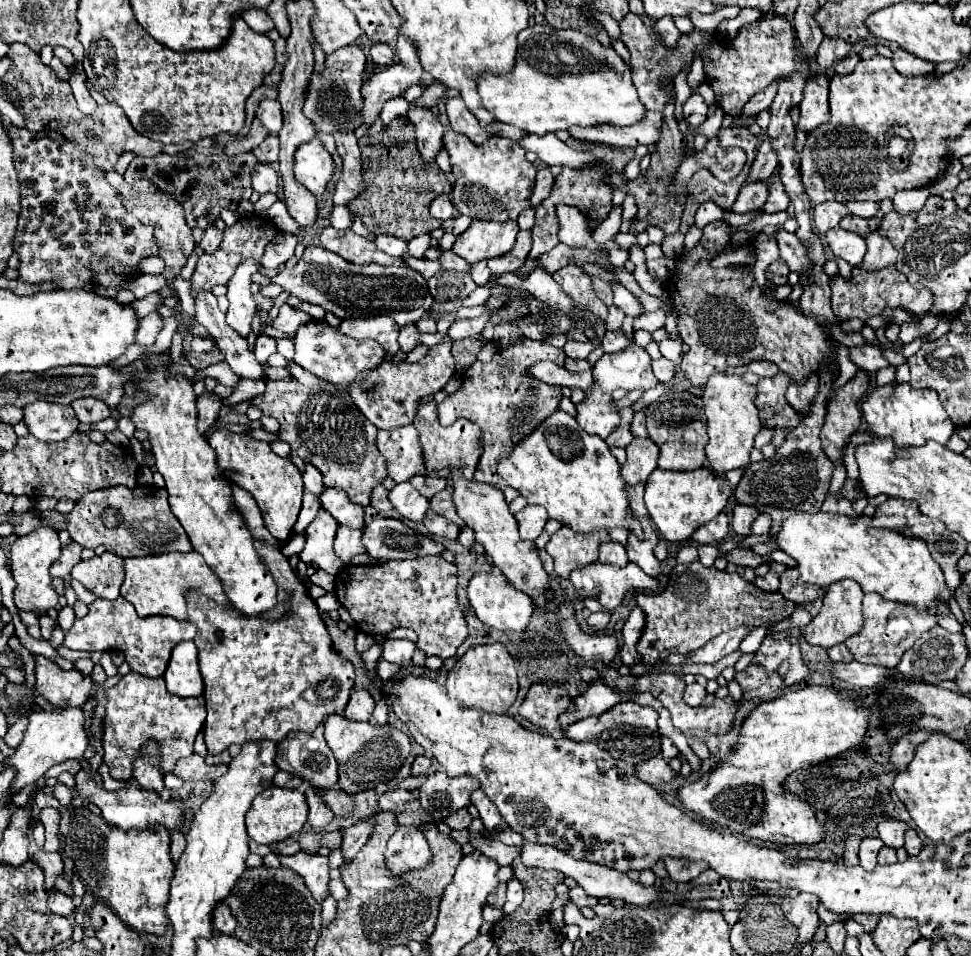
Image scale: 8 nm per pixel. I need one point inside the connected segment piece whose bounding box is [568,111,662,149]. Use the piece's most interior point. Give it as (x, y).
(647, 130)

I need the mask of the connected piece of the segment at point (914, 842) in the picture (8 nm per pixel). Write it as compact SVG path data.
M908 829L908 831L906 831L906 839L904 839L904 841L906 841L904 847L906 847L908 855L914 855L914 853L920 851L920 847L922 847L922 841L920 841L920 837L918 837L918 833L916 833L914 829Z

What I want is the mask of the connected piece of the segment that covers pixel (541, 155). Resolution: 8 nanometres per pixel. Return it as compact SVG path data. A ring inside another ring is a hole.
M548 133L544 137L536 137L536 135L524 135L518 145L524 151L532 151L538 155L538 159L546 165L564 165L564 167L572 167L572 169L580 169L580 167L588 167L594 163L594 157L582 151L574 151L570 149L566 143L562 143L554 133Z

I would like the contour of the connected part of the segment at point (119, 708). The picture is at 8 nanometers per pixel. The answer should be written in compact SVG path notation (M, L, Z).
M136 671L124 675L118 685L106 689L106 713L102 729L102 763L108 765L110 775L120 781L132 779L134 761L142 755L148 741L156 741L160 747L160 769L164 775L174 771L174 765L182 757L194 753L194 737L202 729L206 717L206 705L202 697L180 699L172 697L164 685L164 677L144 677Z

